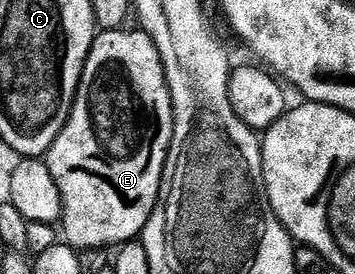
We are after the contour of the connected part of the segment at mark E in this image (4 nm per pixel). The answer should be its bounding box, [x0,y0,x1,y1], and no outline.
[44,30,174,249]

